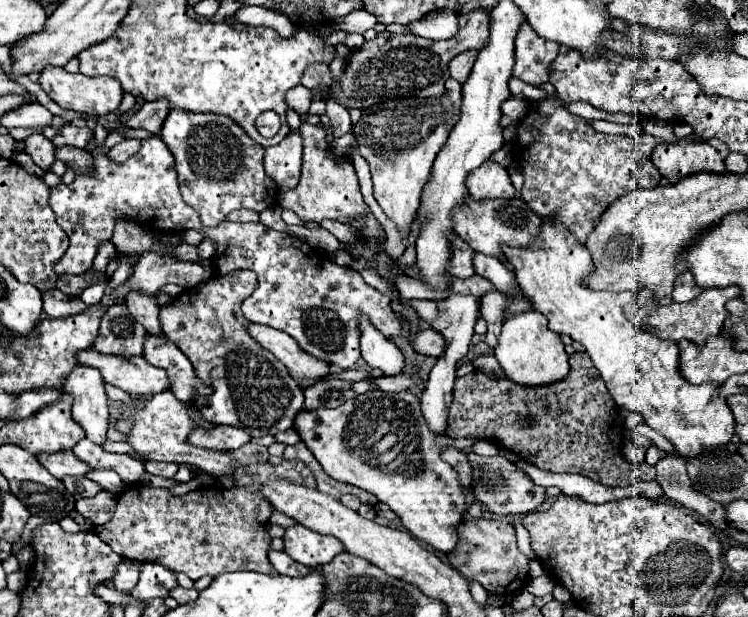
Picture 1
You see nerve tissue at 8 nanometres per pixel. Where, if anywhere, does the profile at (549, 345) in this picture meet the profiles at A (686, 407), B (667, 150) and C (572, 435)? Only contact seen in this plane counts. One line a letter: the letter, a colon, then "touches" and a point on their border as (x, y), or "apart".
A: touches (547, 320)
B: apart
C: touches (540, 384)

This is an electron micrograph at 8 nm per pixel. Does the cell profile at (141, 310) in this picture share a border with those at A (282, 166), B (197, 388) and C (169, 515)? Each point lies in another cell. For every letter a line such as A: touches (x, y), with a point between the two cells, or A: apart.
A: apart
B: touches (156, 334)
C: apart

